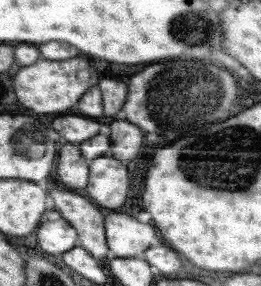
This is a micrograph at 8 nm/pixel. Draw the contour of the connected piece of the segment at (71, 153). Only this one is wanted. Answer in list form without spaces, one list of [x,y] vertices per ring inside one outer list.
[[[67,144],[61,150],[61,166],[59,166],[61,180],[75,190],[87,186],[87,176],[91,172],[89,160],[83,158],[81,152],[83,152],[81,146],[75,146],[75,144]]]

